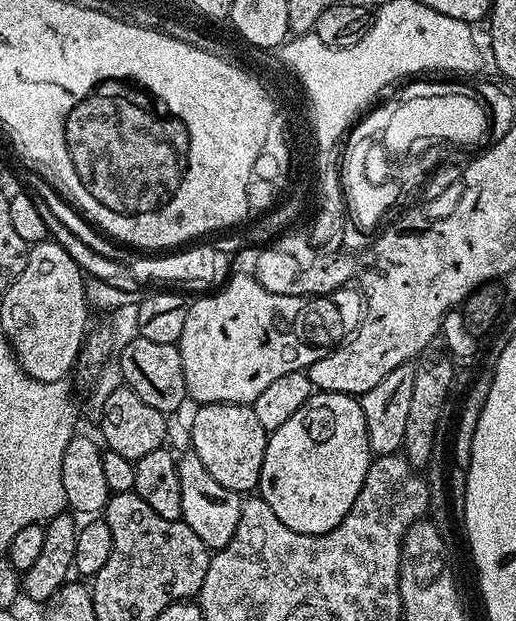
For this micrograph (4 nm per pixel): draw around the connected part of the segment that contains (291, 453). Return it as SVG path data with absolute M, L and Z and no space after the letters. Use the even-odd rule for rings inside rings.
M315 391L308 402L304 402L288 422L284 422L284 426L267 435L264 466L260 466L256 492L264 502L268 502L268 506L272 506L276 518L280 518L288 530L296 530L305 536L319 536L340 526L348 510L352 510L352 502L356 502L356 494L360 494L364 486L371 459L361 399L339 392Z

